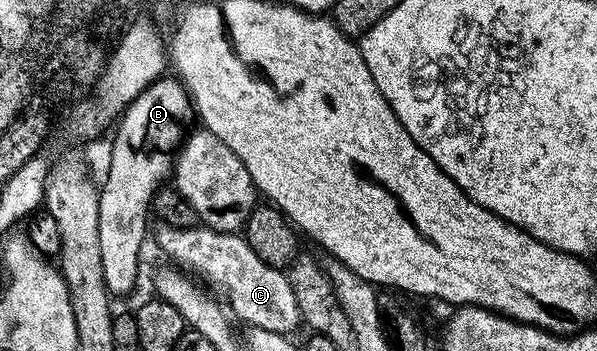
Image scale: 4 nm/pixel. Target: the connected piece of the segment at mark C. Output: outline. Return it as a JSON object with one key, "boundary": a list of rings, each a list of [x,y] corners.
{"boundary":[[[160,223],[157,228],[156,243],[173,259],[169,260],[173,264],[187,269],[193,276],[201,275],[210,286],[217,287],[228,298],[229,304],[227,303],[227,306],[230,311],[230,306],[232,306],[233,311],[231,311],[231,314],[233,316],[236,314],[244,322],[244,325],[266,329],[279,335],[288,335],[292,333],[296,326],[301,326],[302,320],[298,309],[298,301],[294,301],[294,289],[290,289],[287,274],[281,268],[266,265],[266,261],[259,259],[254,253],[254,249],[250,249],[250,245],[244,239],[243,234],[215,231],[203,225],[178,229],[177,227]]]}

